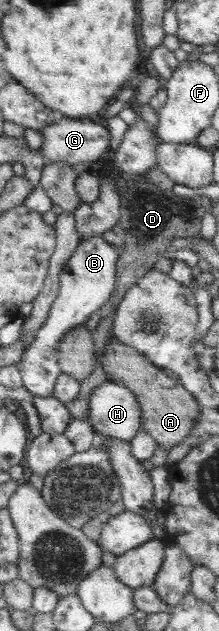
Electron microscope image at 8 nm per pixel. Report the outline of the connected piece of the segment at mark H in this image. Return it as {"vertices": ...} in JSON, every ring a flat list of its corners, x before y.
{"vertices":[[108,381,94,390,89,402,88,422,97,433,131,441,143,429,141,403,129,387]]}

